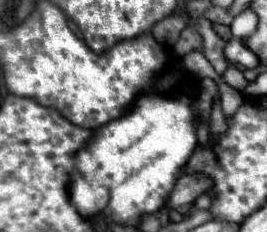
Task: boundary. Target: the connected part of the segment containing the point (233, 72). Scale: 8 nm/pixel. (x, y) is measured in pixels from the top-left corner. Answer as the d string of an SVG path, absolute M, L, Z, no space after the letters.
M233 65L225 69L225 73L221 75L221 79L225 79L225 83L233 85L235 89L245 89L245 85L247 85L247 79L243 77L243 73L237 67L233 67Z

